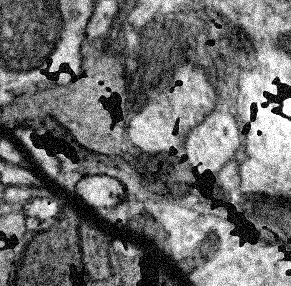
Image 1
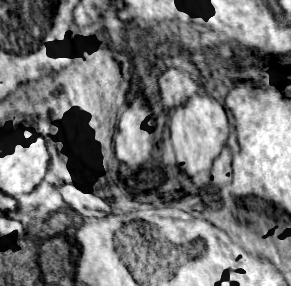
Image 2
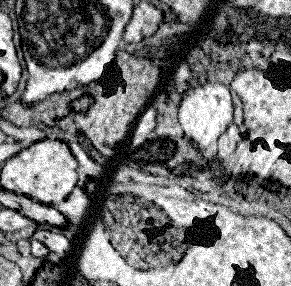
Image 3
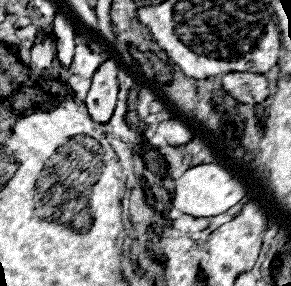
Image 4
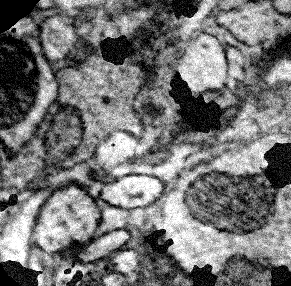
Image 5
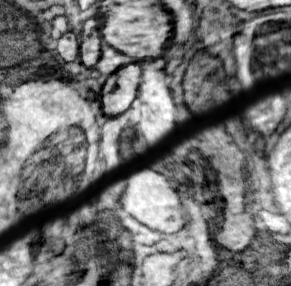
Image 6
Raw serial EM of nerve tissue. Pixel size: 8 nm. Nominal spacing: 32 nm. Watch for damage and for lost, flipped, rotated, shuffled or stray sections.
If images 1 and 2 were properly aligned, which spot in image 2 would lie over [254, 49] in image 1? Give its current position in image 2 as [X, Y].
[252, 62]

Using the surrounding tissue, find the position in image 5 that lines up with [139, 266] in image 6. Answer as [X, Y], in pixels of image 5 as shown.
[261, 41]

